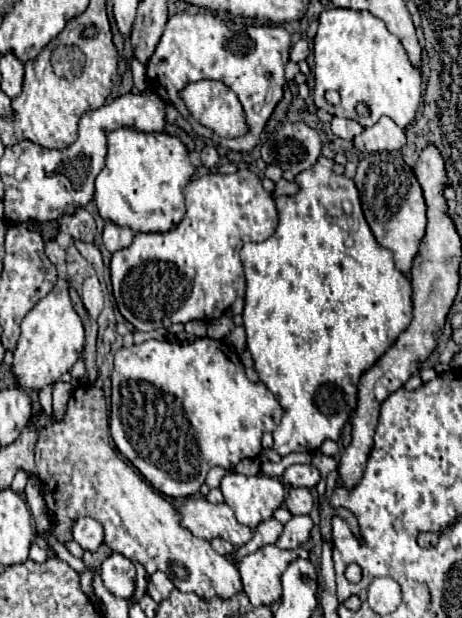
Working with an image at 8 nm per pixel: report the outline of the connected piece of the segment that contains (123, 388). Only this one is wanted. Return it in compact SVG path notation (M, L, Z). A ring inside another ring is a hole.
M198 338L194 342L168 342L168 340L148 340L142 344L134 344L134 346L124 346L116 352L114 356L114 372L111 375L112 393L110 405L110 432L114 438L114 444L118 448L118 452L164 496L168 498L188 498L194 496L200 486L204 484L204 478L208 474L210 468L214 466L222 466L226 470L232 470L242 458L256 458L262 450L260 446L260 438L264 432L272 432L278 426L278 420L282 418L282 408L278 404L278 400L274 398L274 394L262 384L252 384L246 378L244 366L238 358L238 354L226 346L220 340L212 340L212 338Z

